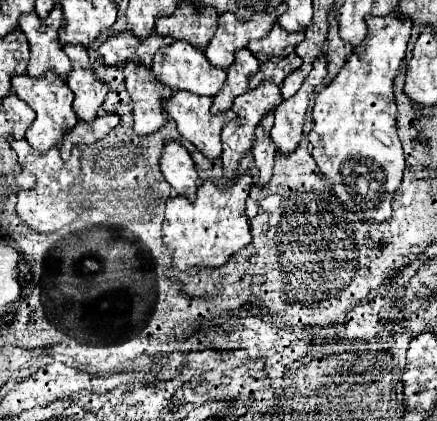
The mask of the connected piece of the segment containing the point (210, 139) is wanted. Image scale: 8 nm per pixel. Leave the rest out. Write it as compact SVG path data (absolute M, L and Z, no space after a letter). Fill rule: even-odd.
M174 91L170 99L164 99L164 111L176 121L184 139L196 145L208 159L220 157L220 131L226 117L210 113L212 97L194 95L188 91Z

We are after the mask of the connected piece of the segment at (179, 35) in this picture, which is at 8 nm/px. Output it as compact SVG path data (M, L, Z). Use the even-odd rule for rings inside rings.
M184 1L184 5L176 7L172 17L160 17L160 21L156 21L156 33L172 35L174 39L184 39L190 45L204 49L212 39L216 25L218 13L214 7L196 7L192 1Z

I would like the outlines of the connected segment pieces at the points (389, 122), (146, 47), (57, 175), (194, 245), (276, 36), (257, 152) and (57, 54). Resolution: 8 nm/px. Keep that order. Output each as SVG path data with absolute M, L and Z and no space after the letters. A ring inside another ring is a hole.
M400 11L390 13L388 17L366 17L366 37L348 57L334 81L316 95L312 107L312 131L308 133L310 145L314 147L312 155L320 171L334 183L334 199L338 205L344 205L348 213L364 217L364 221L388 221L392 217L392 199L402 183L402 145L396 133L396 103L392 95L392 81L398 75L402 59L406 55L406 45L410 39L412 21L400 21Z
M150 33L144 41L140 41L138 43L138 49L136 49L136 57L148 67L150 63L152 63L152 57L154 57L154 53L158 51L158 49L162 49L162 47L166 47L166 45L170 45L174 39L172 37L156 37L154 33Z
M26 139L12 141L12 149L16 151L20 165L36 175L36 183L32 189L20 189L16 193L16 197L18 197L16 211L18 211L20 219L28 227L32 227L40 233L52 233L52 231L58 231L58 229L74 223L78 219L78 213L70 209L68 195L70 195L70 187L74 185L74 181L80 173L80 151L78 151L78 147L72 147L68 161L64 161L60 157L58 149L52 149L52 151L48 149L48 153L36 153L36 149L32 149Z
M244 175L232 185L230 189L216 187L214 181L204 181L198 191L196 199L188 201L186 197L172 197L166 201L166 215L164 215L164 245L172 249L172 261L174 269L186 271L192 265L198 269L202 267L218 267L224 265L236 251L246 247L250 237L250 227L246 219L246 197L250 189L250 175Z
M276 23L272 27L272 33L268 33L268 37L264 37L260 41L250 41L248 49L256 55L256 59L260 63L278 61L280 57L286 57L288 53L292 53L296 43L300 43L302 39L304 39L304 31L288 33L286 29L280 29L280 25Z
M266 113L264 121L260 121L260 127L256 127L256 145L252 147L262 185L272 179L272 165L276 155L276 145L272 145L270 139L270 125L274 125L274 113Z
M56 3L52 13L48 13L48 21L40 21L40 17L36 17L36 11L24 13L24 17L20 17L18 27L26 33L26 39L30 45L28 75L38 77L38 75L46 73L48 69L54 69L62 79L66 79L72 65L58 41L58 31L62 27L60 5Z

